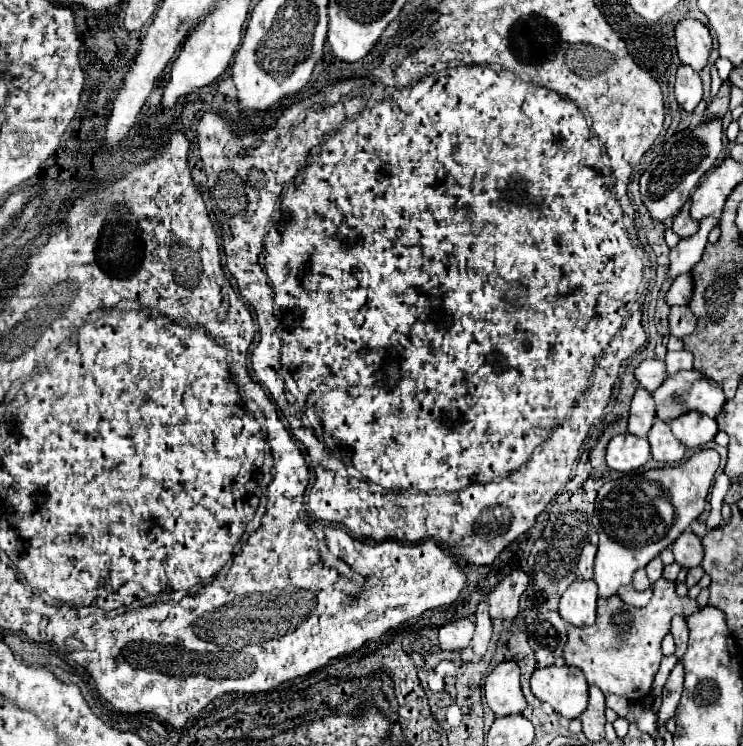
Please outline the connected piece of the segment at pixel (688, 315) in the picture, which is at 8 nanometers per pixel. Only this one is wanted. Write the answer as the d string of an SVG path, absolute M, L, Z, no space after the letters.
M672 307L670 315L668 315L668 325L670 325L670 333L678 339L690 335L696 327L696 319L694 313L688 311L690 307Z

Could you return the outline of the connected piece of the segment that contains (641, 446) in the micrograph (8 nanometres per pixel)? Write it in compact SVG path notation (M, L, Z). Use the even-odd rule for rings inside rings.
M630 433L616 435L608 443L606 463L610 469L628 473L640 469L650 459L650 445L648 439L634 437Z

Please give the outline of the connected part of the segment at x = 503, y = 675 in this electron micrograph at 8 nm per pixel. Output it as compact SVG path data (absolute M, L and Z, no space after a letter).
M514 661L496 665L496 669L484 679L484 697L496 717L522 713L526 699L520 689L520 667Z

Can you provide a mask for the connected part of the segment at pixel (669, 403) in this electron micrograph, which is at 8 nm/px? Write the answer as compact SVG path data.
M694 369L668 375L652 397L656 403L656 417L664 423L690 411L716 417L726 401L722 387L710 383L710 379L698 375Z

